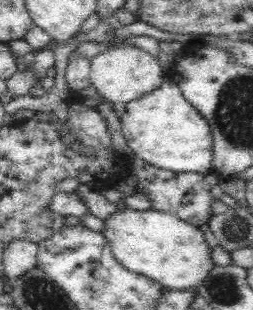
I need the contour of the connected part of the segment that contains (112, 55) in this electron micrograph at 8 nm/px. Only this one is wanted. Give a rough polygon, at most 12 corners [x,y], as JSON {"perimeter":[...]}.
{"perimeter":[[114,42],[91,59],[91,85],[112,104],[164,80],[157,58]]}

